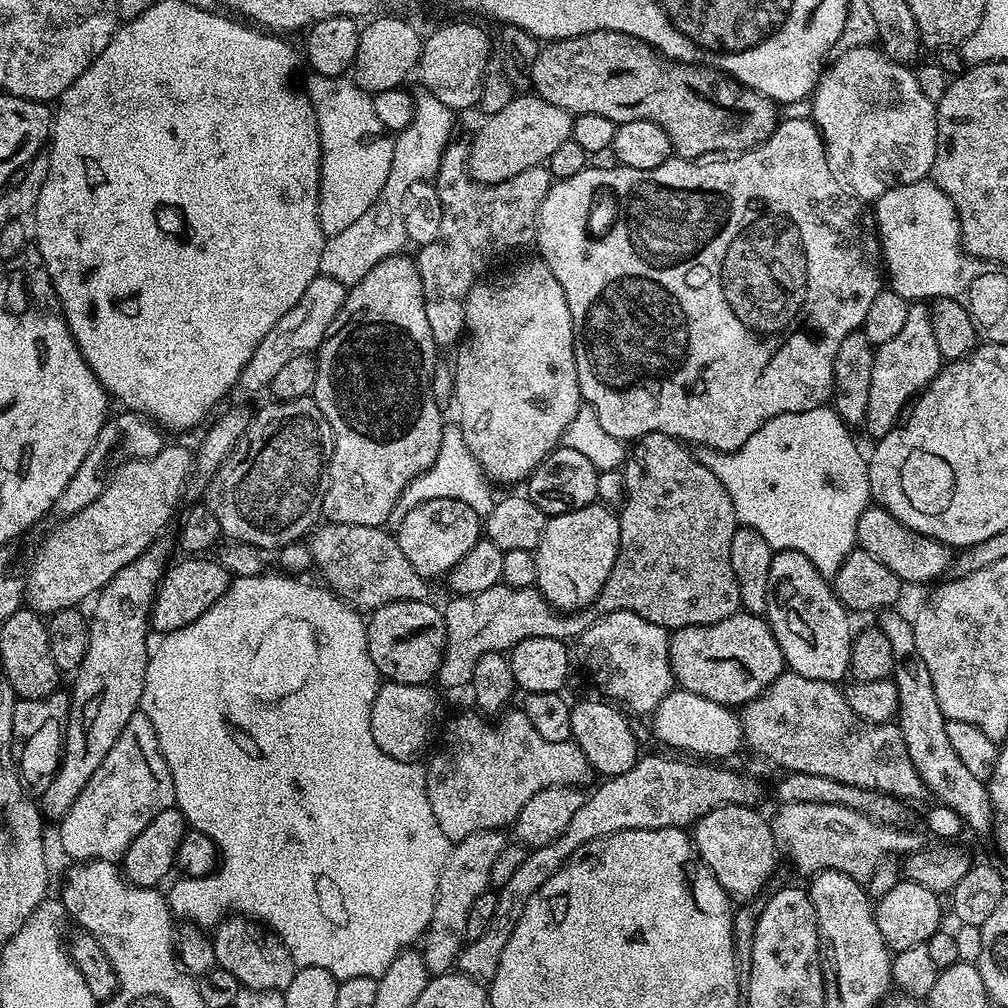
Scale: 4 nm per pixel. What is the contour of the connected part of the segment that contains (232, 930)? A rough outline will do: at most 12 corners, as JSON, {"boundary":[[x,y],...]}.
{"boundary":[[229,914],[211,939],[243,987],[284,991],[297,970],[275,933]]}

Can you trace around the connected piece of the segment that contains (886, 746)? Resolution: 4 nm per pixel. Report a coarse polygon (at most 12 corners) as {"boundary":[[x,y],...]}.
{"boundary":[[785,670],[738,715],[784,768],[926,796],[899,727]]}

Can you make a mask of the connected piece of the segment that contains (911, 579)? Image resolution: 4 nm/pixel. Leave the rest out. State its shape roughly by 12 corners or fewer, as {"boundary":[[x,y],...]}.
{"boundary":[[879,506],[862,510],[859,551],[905,585],[951,569],[949,545],[910,530]]}

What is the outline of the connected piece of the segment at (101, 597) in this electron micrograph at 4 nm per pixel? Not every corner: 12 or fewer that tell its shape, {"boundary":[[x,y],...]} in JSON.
{"boundary":[[163,543],[95,597],[68,735],[38,807],[59,822],[140,707]]}

